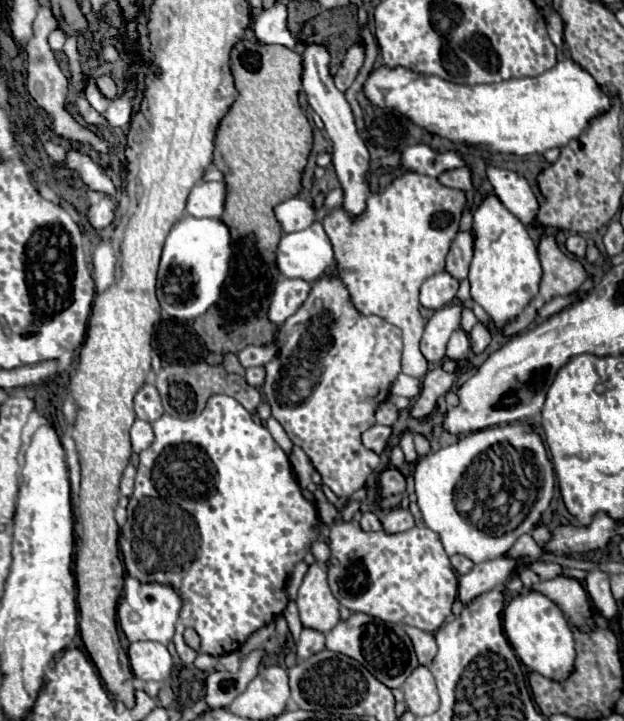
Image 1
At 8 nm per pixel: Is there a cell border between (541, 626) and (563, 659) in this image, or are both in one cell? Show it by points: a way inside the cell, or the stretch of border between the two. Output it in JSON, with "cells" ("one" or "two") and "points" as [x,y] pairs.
{"cells":"one","points":[[548,644]]}

